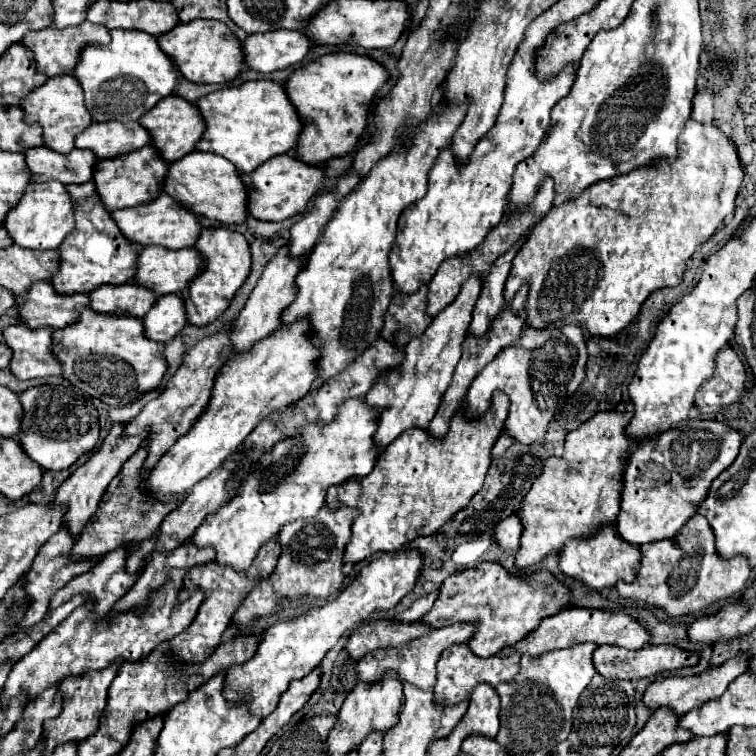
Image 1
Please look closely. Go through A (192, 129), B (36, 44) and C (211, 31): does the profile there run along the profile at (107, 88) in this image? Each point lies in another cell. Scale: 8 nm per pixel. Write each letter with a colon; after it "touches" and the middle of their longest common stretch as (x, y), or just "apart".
A: touches (154, 105)
B: touches (87, 45)
C: touches (168, 56)

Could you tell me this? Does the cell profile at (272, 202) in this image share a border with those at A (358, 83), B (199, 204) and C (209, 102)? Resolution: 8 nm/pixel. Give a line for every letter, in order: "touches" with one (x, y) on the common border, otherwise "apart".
A: touches (304, 161)
B: touches (246, 194)
C: touches (265, 161)

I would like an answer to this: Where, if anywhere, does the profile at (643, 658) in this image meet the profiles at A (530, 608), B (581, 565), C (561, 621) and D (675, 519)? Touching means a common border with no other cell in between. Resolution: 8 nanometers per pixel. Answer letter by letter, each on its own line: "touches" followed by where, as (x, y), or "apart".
A: apart
B: apart
C: touches (623, 647)
D: apart

